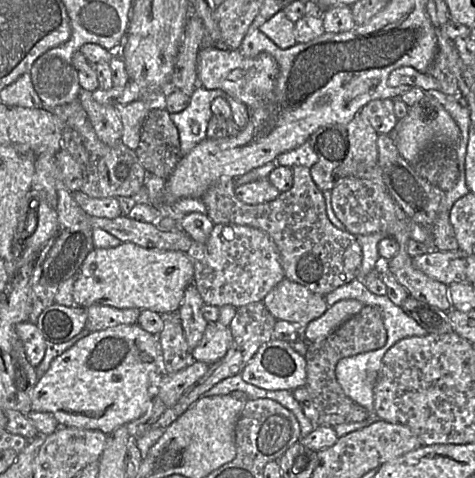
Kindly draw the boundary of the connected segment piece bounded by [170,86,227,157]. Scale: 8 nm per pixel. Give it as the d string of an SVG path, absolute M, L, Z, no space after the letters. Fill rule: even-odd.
M197 86L190 96L189 105L181 112L170 114L179 132L181 155L186 156L202 140L206 138L209 120L213 116L211 103L219 97L226 99L226 93L221 90L207 90ZM193 124L199 126L198 133L192 131Z

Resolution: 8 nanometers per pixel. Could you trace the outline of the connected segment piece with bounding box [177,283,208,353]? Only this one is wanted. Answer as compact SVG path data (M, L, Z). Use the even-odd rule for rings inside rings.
M194 283L188 285L184 291L184 297L177 312L180 315L190 353L200 342L208 325L208 321L202 314L203 304L203 299Z

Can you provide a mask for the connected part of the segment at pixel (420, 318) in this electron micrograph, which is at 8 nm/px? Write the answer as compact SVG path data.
M408 296L401 309L414 319L427 334L442 335L453 332L448 314L437 307Z

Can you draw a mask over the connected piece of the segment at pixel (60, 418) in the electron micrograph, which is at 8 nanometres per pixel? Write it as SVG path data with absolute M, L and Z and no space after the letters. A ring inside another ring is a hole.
M137 323L117 325L89 333L56 357L31 392L31 410L53 414L60 427L98 430L109 435L119 426L128 424L147 411L153 396L158 395L159 381L164 375L158 335L145 331Z

